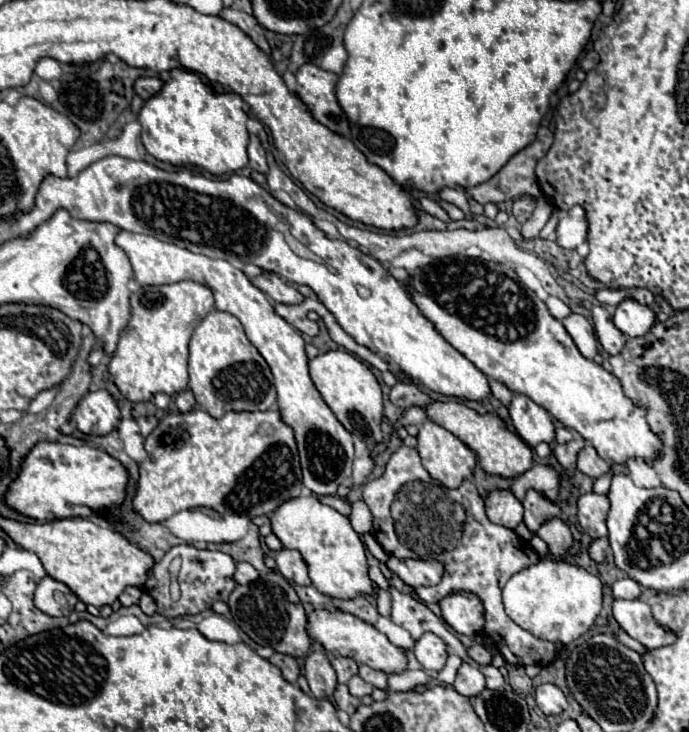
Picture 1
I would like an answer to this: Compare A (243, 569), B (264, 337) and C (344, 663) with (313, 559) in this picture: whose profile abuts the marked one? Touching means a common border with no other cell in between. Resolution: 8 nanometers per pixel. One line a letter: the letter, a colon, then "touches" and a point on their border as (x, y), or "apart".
A: apart
B: touches (313, 493)
C: apart

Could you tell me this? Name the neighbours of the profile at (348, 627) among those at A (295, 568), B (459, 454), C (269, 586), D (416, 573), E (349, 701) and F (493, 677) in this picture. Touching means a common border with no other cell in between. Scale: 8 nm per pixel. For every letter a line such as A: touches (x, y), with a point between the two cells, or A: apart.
A: apart
B: apart
C: touches (307, 629)
D: apart
E: apart
F: apart

